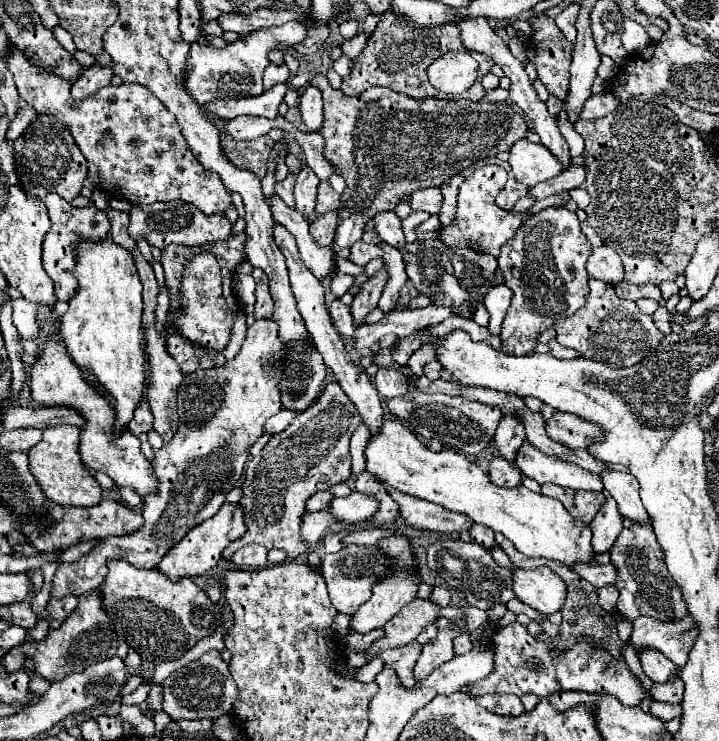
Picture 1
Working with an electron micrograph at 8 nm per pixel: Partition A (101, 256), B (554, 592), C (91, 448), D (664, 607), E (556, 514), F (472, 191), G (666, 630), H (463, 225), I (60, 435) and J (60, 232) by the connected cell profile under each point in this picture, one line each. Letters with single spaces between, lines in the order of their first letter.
A
B
C
D
E
F H
G
I
J

